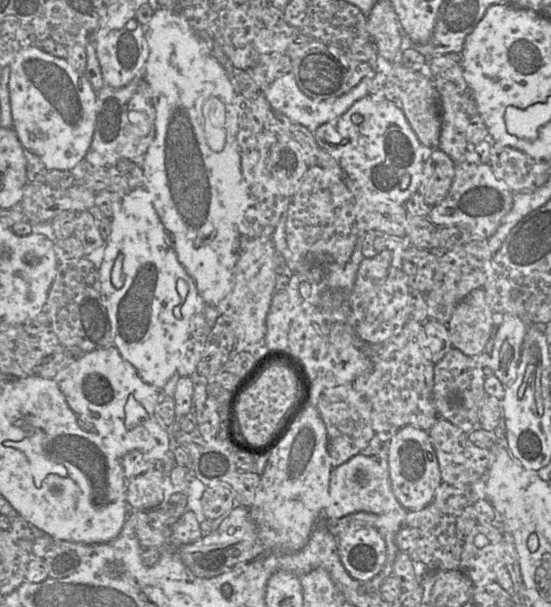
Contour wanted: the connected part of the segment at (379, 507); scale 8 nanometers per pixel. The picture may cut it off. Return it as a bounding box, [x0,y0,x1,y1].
[323,442,407,578]

